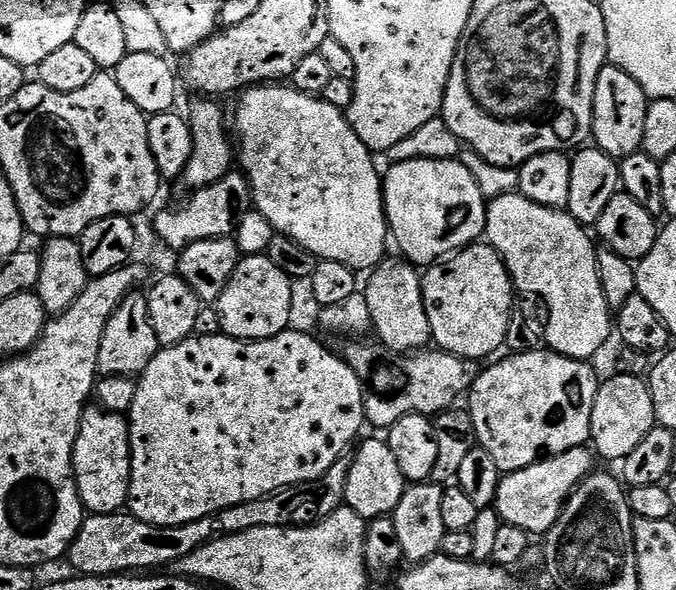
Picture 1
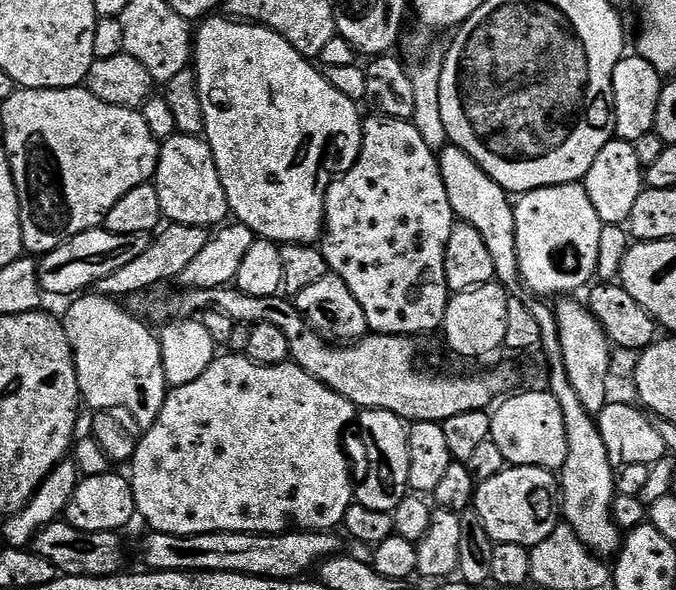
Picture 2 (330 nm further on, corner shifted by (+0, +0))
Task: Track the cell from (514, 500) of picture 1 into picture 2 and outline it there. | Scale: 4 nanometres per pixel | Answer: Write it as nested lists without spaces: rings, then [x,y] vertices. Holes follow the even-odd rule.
[[[508,466],[502,474],[494,474],[490,482],[482,482],[476,489],[474,497],[474,511],[486,526],[486,534],[495,543],[518,542],[518,546],[526,546],[532,549],[544,538],[550,537],[551,532],[558,525],[558,480],[547,468],[535,468],[534,466]]]

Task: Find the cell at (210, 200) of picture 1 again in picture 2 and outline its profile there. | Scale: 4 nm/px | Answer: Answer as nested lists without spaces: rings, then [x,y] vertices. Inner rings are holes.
[[[169,223],[155,233],[148,248],[142,250],[142,254],[138,254],[138,258],[134,258],[134,262],[130,262],[130,266],[122,266],[122,270],[98,281],[94,285],[95,291],[102,296],[127,298],[143,293],[145,290],[155,289],[162,285],[160,283],[163,280],[175,281],[182,274],[182,270],[186,270],[186,266],[190,266],[190,261],[202,251],[202,246],[208,244],[209,239],[210,232],[207,228]]]

